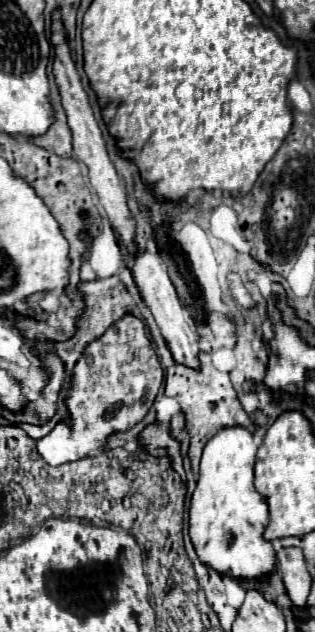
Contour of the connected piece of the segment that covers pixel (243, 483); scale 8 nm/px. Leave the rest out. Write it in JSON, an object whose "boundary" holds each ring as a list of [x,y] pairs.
{"boundary":[[[242,426],[216,432],[200,460],[200,478],[190,500],[190,538],[198,558],[230,578],[262,578],[276,566],[274,548],[262,538],[268,524],[268,506],[254,490],[254,434]]]}

